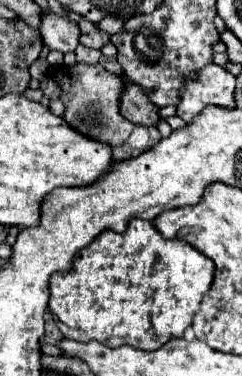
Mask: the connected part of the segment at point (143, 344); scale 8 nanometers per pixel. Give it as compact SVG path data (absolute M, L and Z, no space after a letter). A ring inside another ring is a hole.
M131 219L125 233L103 231L87 249L79 251L73 269L51 277L49 309L59 319L59 329L73 341L99 341L107 347L131 345L143 351L155 351L173 337L181 337L193 323L199 303L213 283L213 261L193 245L179 239L165 239L151 221Z

